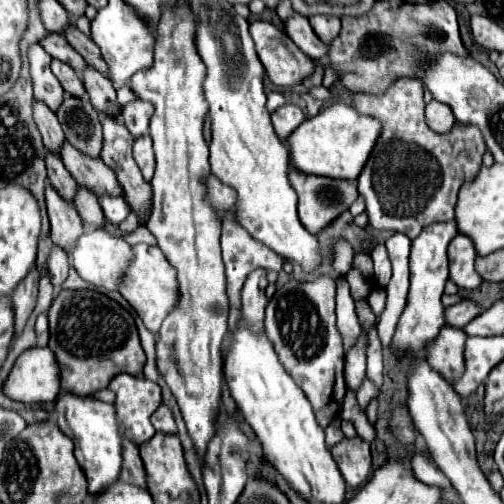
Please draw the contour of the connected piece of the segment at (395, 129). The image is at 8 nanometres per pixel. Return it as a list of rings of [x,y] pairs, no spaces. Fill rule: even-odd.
[[[397,78],[383,96],[353,94],[353,106],[383,124],[381,138],[357,178],[359,194],[367,202],[369,224],[401,232],[411,240],[425,224],[453,220],[457,192],[479,172],[481,156],[487,150],[481,130],[473,124],[455,122],[445,134],[433,132],[425,122],[423,90],[421,80]]]

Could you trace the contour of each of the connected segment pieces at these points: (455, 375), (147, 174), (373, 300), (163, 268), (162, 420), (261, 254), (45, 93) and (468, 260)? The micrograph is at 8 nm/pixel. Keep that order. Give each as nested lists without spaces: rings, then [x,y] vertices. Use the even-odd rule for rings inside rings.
[[[443,326],[439,336],[425,348],[429,366],[449,382],[459,380],[459,376],[463,376],[465,372],[465,340],[467,334],[463,330]]]
[[[145,134],[145,136],[135,140],[135,144],[133,144],[133,158],[139,164],[139,170],[141,170],[143,178],[147,182],[151,182],[153,170],[155,170],[155,154],[153,154],[153,142],[151,142],[149,134]]]
[[[373,286],[371,292],[369,292],[369,296],[367,296],[367,300],[369,300],[369,306],[373,308],[373,312],[375,312],[375,314],[381,314],[383,308],[385,308],[385,300],[387,300],[385,288]]]
[[[137,244],[133,246],[135,260],[131,262],[131,268],[127,268],[123,282],[119,286],[121,296],[135,308],[139,318],[143,320],[145,328],[153,334],[159,334],[161,322],[167,318],[167,314],[173,312],[179,296],[179,282],[177,282],[177,270],[169,264],[165,254],[159,246],[147,246]]]
[[[161,404],[159,410],[151,416],[151,422],[153,422],[155,430],[161,432],[161,434],[177,434],[177,426],[175,426],[173,414],[171,414],[169,406],[165,406],[165,404]]]
[[[227,212],[223,218],[221,248],[223,248],[223,262],[225,262],[225,274],[227,274],[227,294],[229,294],[229,332],[233,332],[241,316],[241,288],[247,276],[257,268],[275,268],[275,272],[279,272],[283,268],[283,260],[265,244],[253,240],[253,236],[249,236],[249,232],[245,232],[245,228],[241,228],[237,220],[233,220],[231,212]]]
[[[35,44],[33,48],[29,48],[29,64],[31,64],[35,98],[47,104],[53,112],[57,112],[65,100],[65,90],[61,88],[59,80],[53,76],[49,68],[51,56],[39,44]]]
[[[457,234],[449,248],[447,248],[447,258],[449,258],[449,280],[453,280],[459,288],[473,290],[481,284],[481,276],[475,272],[475,246],[471,240],[463,234]]]

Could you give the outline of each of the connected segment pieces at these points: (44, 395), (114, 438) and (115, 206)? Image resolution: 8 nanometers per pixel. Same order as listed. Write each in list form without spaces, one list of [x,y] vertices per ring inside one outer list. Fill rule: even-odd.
[[[47,346],[25,350],[3,382],[3,394],[23,404],[53,402],[59,394],[59,368],[53,352]]]
[[[67,392],[57,398],[55,412],[57,412],[57,424],[61,432],[69,436],[75,444],[75,458],[87,476],[89,494],[101,492],[105,486],[117,480],[121,470],[121,436],[117,430],[113,404],[101,402],[91,396],[83,398]]]
[[[103,196],[101,198],[101,208],[105,212],[107,222],[111,222],[113,226],[119,226],[129,216],[129,206],[127,206],[125,198],[109,198],[109,196]]]

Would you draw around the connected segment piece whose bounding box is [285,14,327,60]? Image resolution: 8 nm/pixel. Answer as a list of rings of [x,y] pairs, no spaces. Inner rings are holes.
[[[293,14],[285,24],[285,32],[309,58],[321,60],[327,56],[327,44],[323,44],[317,38],[317,34],[313,32],[313,28],[305,16]]]

